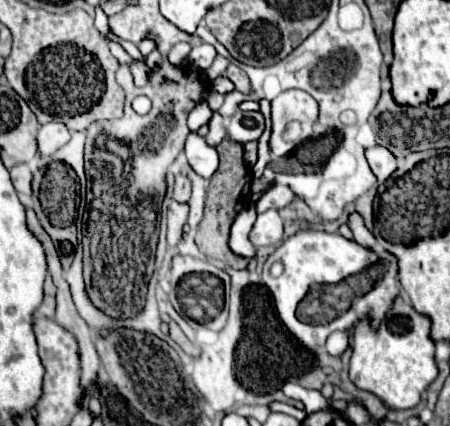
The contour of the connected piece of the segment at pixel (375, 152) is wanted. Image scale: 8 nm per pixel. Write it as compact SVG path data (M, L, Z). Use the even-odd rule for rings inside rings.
M376 145L376 147L366 149L366 159L372 173L376 175L380 183L384 183L396 171L396 157L386 147Z

